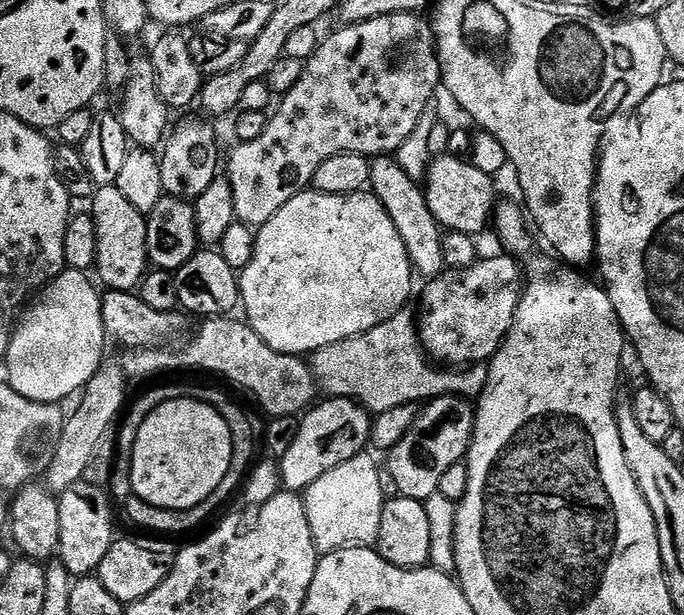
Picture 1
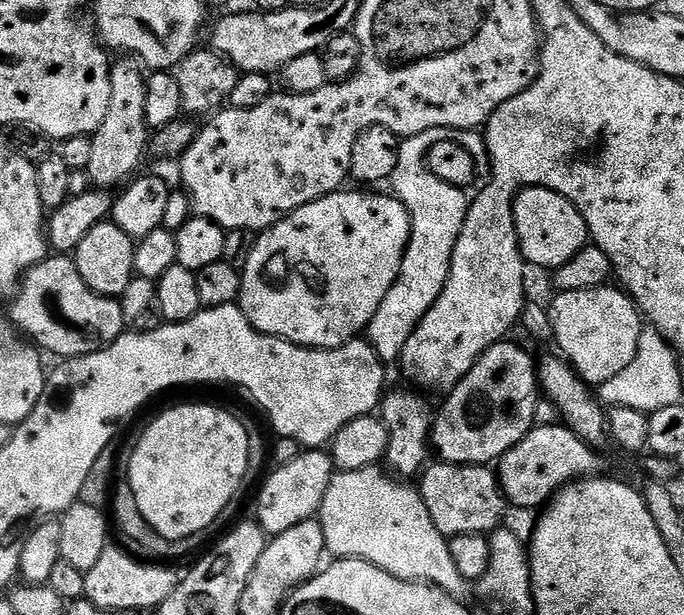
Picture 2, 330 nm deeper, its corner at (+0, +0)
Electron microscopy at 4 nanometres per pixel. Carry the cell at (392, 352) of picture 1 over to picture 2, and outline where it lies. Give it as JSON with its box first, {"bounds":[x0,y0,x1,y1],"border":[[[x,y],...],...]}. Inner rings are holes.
{"bounds":[366,130,470,362],"border":[[[432,130],[407,137],[401,143],[396,168],[390,177],[390,184],[396,187],[395,195],[408,211],[412,232],[408,235],[408,245],[404,249],[400,272],[390,286],[386,298],[382,298],[366,329],[368,343],[384,362],[399,361],[406,340],[442,292],[450,270],[455,240],[468,210],[470,200],[468,196],[464,197],[465,189],[450,186],[450,182],[442,182],[442,178],[438,178],[428,169],[428,149],[437,139],[437,133]]]}

